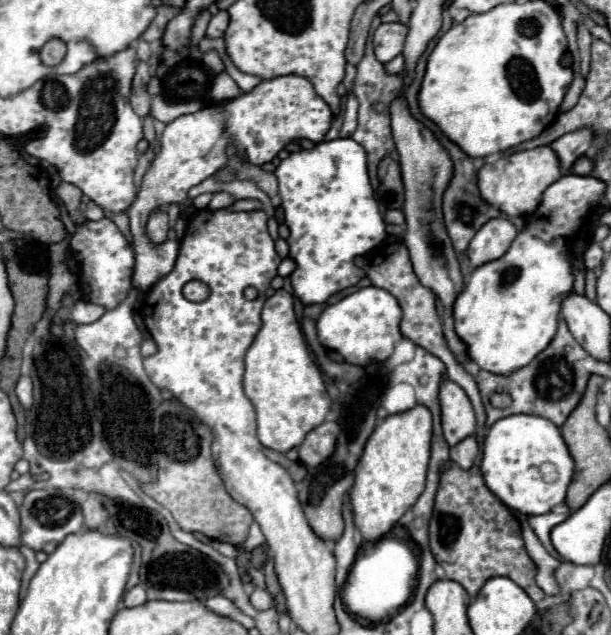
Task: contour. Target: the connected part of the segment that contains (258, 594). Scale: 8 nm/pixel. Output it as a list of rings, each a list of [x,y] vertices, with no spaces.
[[[254,589],[254,593],[250,595],[250,603],[256,607],[256,609],[260,609],[260,611],[264,611],[264,609],[270,609],[272,605],[274,605],[274,599],[272,599],[272,595],[266,591],[266,589]]]

